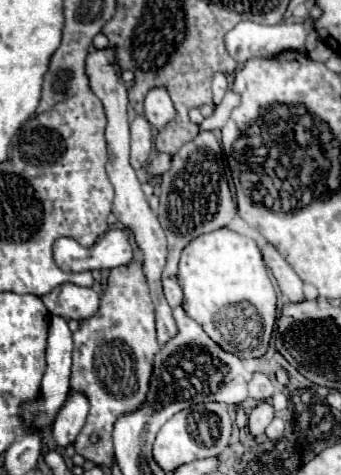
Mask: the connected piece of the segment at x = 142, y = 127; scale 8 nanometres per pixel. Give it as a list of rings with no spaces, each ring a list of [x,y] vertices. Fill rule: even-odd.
[[[137,115],[131,123],[131,165],[133,169],[145,167],[153,147],[151,125],[143,115]]]

